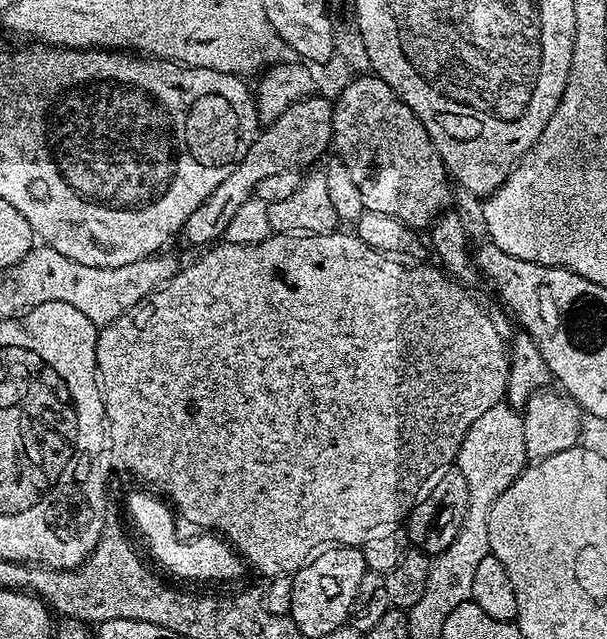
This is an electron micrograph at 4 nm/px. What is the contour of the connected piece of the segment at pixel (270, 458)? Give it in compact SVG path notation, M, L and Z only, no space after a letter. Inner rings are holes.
M337 230L337 231L335 231L335 232L331 232L331 233L330 233L330 234L326 234L326 235L325 235L325 236L277 236L277 235L275 235L275 234L273 234L273 235L271 235L271 236L269 236L269 237L268 237L268 239L266 239L266 240L264 240L264 241L262 241L262 242L261 242L261 244L251 244L251 245L249 245L249 246L243 246L243 245L229 245L229 244L224 244L224 245L221 245L221 246L223 246L223 247L222 247L222 248L221 248L221 249L220 249L220 250L218 250L218 249L219 249L219 248L212 248L212 249L209 249L209 250L208 250L208 251L207 251L207 252L209 252L209 253L208 253L208 254L207 254L207 255L206 255L206 256L202 256L202 257L200 257L200 258L199 258L199 259L198 259L198 260L197 260L197 261L196 261L196 262L195 262L195 263L194 263L194 264L190 264L190 265L188 265L188 264L186 264L186 265L185 265L185 266L184 266L184 267L183 267L183 268L182 268L182 269L181 269L181 270L180 270L180 272L178 272L178 273L177 273L177 276L176 276L176 277L175 277L175 278L173 278L173 280L171 280L171 281L170 281L170 283L169 283L169 284L164 284L164 285L162 285L162 286L161 286L161 288L160 288L160 289L159 289L159 290L158 290L158 291L157 291L157 292L153 292L153 293L152 293L152 295L151 295L151 296L149 296L149 297L148 297L148 299L146 299L146 300L143 300L143 302L141 302L141 303L140 303L140 304L139 304L139 305L138 305L138 306L134 306L134 307L133 307L133 308L131 308L131 309L130 309L130 310L126 310L126 314L122 314L122 315L121 315L121 316L120 316L120 317L118 317L118 318L117 318L117 319L116 319L116 320L115 320L115 321L114 321L114 322L110 322L110 323L109 323L109 324L105 324L105 325L103 325L103 327L101 327L101 328L100 328L100 329L99 329L99 332L98 332L98 335L97 335L97 338L96 338L96 374L97 374L97 377L98 377L98 379L99 379L99 382L100 382L100 396L101 396L101 398L103 398L103 399L104 399L104 418L105 418L105 421L106 421L106 440L107 440L107 443L108 443L108 444L109 444L109 445L110 445L110 452L111 452L111 448L112 448L112 452L113 452L113 454L114 454L114 455L116 455L116 456L117 456L117 458L118 458L118 459L120 459L120 464L121 464L121 466L122 466L122 467L124 467L124 468L125 468L125 470L126 470L126 471L128 471L128 472L129 472L129 474L130 474L130 475L132 475L132 476L137 476L137 478L138 478L138 479L140 479L140 480L141 480L141 482L142 482L142 483L144 483L144 484L141 484L141 485L144 485L144 486L147 486L147 487L148 487L148 488L149 488L149 489L152 489L152 490L155 490L155 491L156 491L156 492L157 492L157 493L160 493L160 494L163 494L163 495L164 495L164 496L165 496L165 497L166 497L166 500L167 500L167 503L168 503L168 504L169 504L169 505L171 505L171 507L172 507L172 508L173 508L173 509L175 509L175 511L176 511L176 512L177 512L177 513L179 513L179 515L180 515L180 516L181 516L181 514L182 514L182 515L184 515L184 516L185 516L185 518L186 518L186 519L188 519L188 520L189 520L189 522L190 522L190 523L192 523L192 524L197 524L197 526L198 526L198 527L200 527L200 528L202 528L202 529L200 529L200 530L207 530L207 531L208 531L208 532L209 532L209 533L212 533L212 534L219 534L219 535L220 535L220 536L221 536L221 537L223 537L223 539L224 539L224 540L225 540L225 541L227 541L227 543L228 543L228 544L230 544L230 545L231 545L231 546L232 546L232 548L233 548L233 549L235 549L235 551L236 551L236 552L237 552L237 553L239 553L239 555L240 555L240 556L241 556L241 557L243 557L243 559L244 559L244 560L245 560L245 561L246 561L246 564L247 564L247 567L248 567L248 568L249 568L249 569L250 569L250 567L252 567L252 568L253 568L253 570L254 570L254 571L256 571L256 572L261 572L261 574L262 574L262 575L264 575L264 578L271 578L271 577L273 577L273 576L291 576L291 575L292 575L292 573L293 573L293 572L296 572L296 571L297 571L297 570L298 570L298 569L299 569L299 568L301 568L301 567L302 567L302 565L303 565L303 564L307 564L307 563L308 563L308 561L309 561L309 560L311 560L311 559L312 559L312 557L313 557L313 555L314 555L314 553L315 553L315 552L316 552L316 551L317 551L317 550L320 550L320 549L323 549L323 548L324 548L324 547L325 547L325 546L360 546L360 545L363 545L363 543L364 543L364 541L365 541L365 540L367 540L367 539L368 539L368 537L369 537L369 536L371 536L371 535L373 535L373 533L375 533L375 532L376 532L376 531L377 531L377 530L384 530L384 529L387 529L387 528L388 528L388 527L389 527L389 526L396 526L396 525L399 525L399 524L396 524L396 523L398 523L398 522L399 522L399 520L400 520L400 523L401 523L401 522L404 522L404 521L407 521L407 518L408 518L408 515L409 515L409 514L411 514L411 513L412 513L412 511L413 511L413 510L415 510L415 508L416 508L416 506L417 506L417 505L418 505L418 504L420 504L420 503L422 503L422 501L423 501L423 500L425 500L425 499L426 499L426 498L430 498L430 490L434 490L434 486L438 486L438 482L442 482L442 478L443 478L443 477L444 477L444 475L446 475L446 473L448 473L448 471L450 471L450 469L451 469L451 468L452 468L452 467L453 467L453 465L455 465L455 462L456 462L456 455L457 455L457 454L458 454L458 453L460 453L460 447L461 447L461 446L462 446L462 438L466 438L466 430L470 430L470 426L474 426L474 422L475 422L475 421L476 421L476 420L477 420L477 419L478 419L478 418L482 418L482 414L486 414L486 410L490 410L490 406L494 406L494 405L495 405L495 404L498 404L498 403L501 403L501 401L503 401L503 400L504 400L504 399L505 399L505 392L506 392L506 390L507 390L507 382L508 382L508 369L509 369L509 345L508 345L508 344L507 344L507 343L506 343L506 340L505 340L505 342L504 342L504 336L503 336L503 334L502 334L502 333L500 333L500 328L499 328L499 326L498 326L498 325L496 325L496 324L495 324L495 322L494 322L494 321L492 321L492 320L491 320L491 318L490 318L490 317L488 317L488 312L487 312L487 310L486 310L486 309L484 309L484 308L483 308L483 306L482 306L482 305L480 305L480 304L479 304L479 302L478 302L478 301L476 301L476 300L475 300L475 298L474 298L474 297L472 297L472 296L471 296L471 294L470 294L470 293L468 293L468 292L471 292L471 291L469 291L469 289L468 289L468 288L467 288L467 287L465 287L465 285L463 285L463 284L461 284L461 283L460 283L460 282L459 282L459 281L458 281L458 280L456 280L456 279L453 279L453 278L452 278L452 277L450 277L450 276L447 276L447 275L445 275L445 274L444 274L444 272L443 272L443 271L441 271L441 269L440 269L440 268L439 268L439 267L436 267L436 266L433 266L433 267L434 267L434 268L412 268L412 269L408 269L408 268L403 268L403 266L402 266L402 265L400 265L400 264L403 264L403 263L401 263L401 261L400 261L400 260L399 260L399 259L396 259L396 258L393 258L393 257L391 257L391 256L389 256L389 255L387 255L387 254L385 254L385 253L383 253L383 252L376 252L376 251L374 251L374 250L373 250L373 249L372 249L372 248L371 248L371 247L370 247L370 246L366 246L366 242L362 242L362 241L361 241L361 240L359 240L359 239L358 239L358 238L357 238L357 237L356 237L356 236L355 236L355 234L349 234L349 233L348 233L348 236L347 236L347 234L346 234L346 233L344 233L344 230Z

